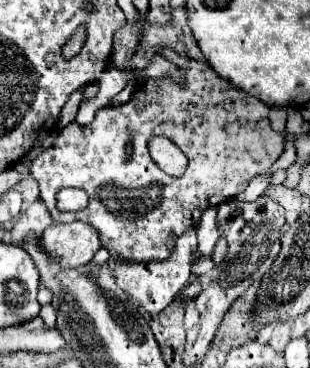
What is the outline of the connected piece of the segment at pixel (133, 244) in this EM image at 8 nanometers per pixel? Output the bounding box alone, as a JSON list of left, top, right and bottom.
[30,49,284,263]

